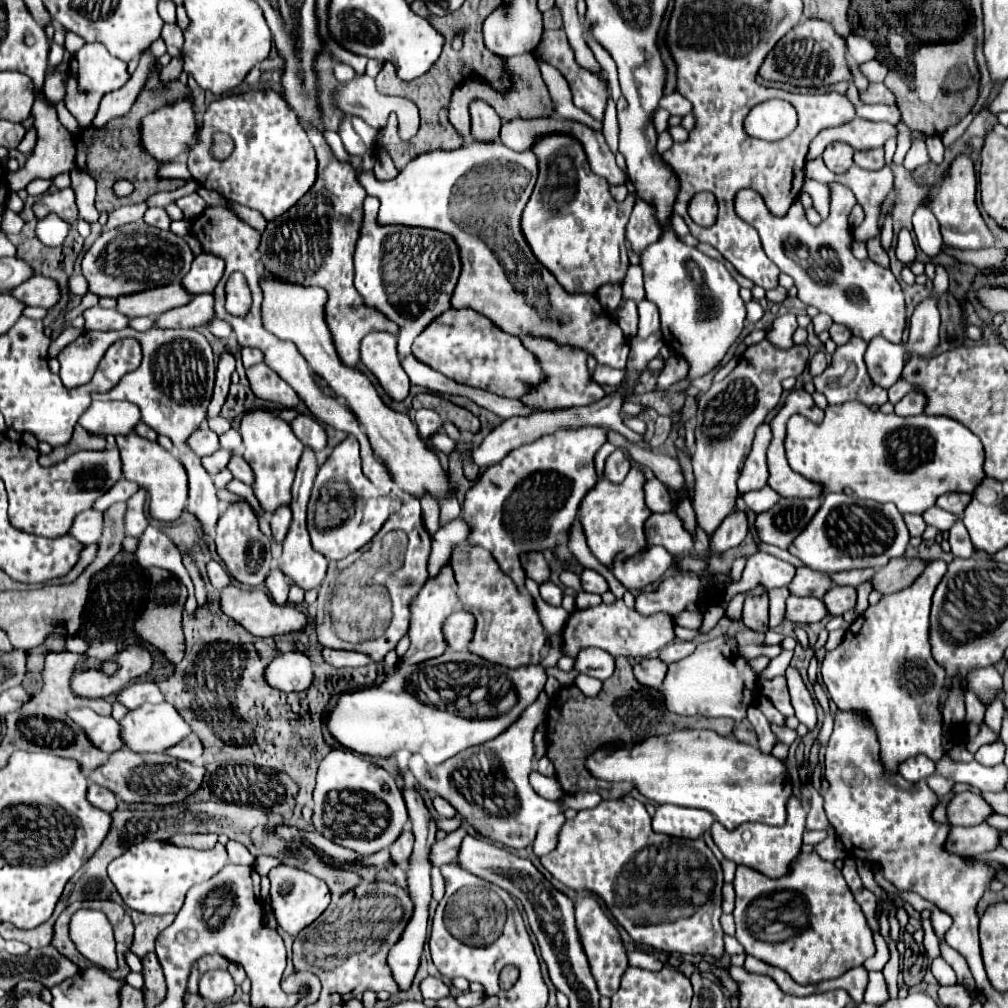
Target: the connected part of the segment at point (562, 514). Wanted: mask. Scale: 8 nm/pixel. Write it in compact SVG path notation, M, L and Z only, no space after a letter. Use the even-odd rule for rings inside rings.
M596 426L544 434L544 438L518 446L502 462L486 468L478 482L466 492L462 504L462 518L470 526L466 542L486 548L520 592L526 592L520 554L534 550L554 552L568 542L578 506L586 492L598 482L594 454L604 442L606 430Z

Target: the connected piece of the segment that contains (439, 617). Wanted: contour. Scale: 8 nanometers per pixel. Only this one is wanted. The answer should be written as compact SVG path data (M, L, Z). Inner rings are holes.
M446 564L438 576L434 578L428 578L426 584L422 586L422 590L414 596L414 602L410 602L410 648L404 656L404 662L408 664L416 664L416 662L424 662L428 658L434 658L434 656L440 656L448 650L446 646L446 638L442 634L442 626L446 622L446 618L460 610L462 606L458 606L458 592L454 590L454 572L450 570L450 564Z

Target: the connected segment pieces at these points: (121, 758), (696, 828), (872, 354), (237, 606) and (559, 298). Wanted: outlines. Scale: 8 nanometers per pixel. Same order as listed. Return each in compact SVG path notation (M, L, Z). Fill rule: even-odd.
M118 750L110 754L108 762L88 774L88 778L100 786L106 786L124 802L150 802L150 804L174 804L194 794L202 782L204 768L176 760L166 754L136 754L132 750Z
M658 806L652 818L654 832L676 836L676 838L700 838L706 830L710 830L714 816L706 810L688 810L680 806Z
M878 336L870 340L864 355L870 378L882 388L890 388L902 374L904 352L906 348L902 344L892 344L886 338Z
M226 586L220 592L220 612L226 614L228 618L232 618L234 622L242 624L248 632L252 632L254 636L276 636L276 634L286 634L292 630L302 630L306 626L306 616L302 612L298 612L296 608L290 606L278 606L274 602L270 602L268 594L254 588L240 588L240 586Z
M468 142L452 152L436 150L420 154L392 180L376 180L372 170L360 170L358 182L368 194L380 200L378 224L434 228L456 240L462 254L462 272L450 300L454 308L470 306L494 320L508 334L542 334L554 338L554 342L562 342L562 346L578 346L588 356L594 356L598 364L624 368L628 362L624 334L596 296L566 294L556 278L548 270L542 270L542 286L546 286L546 292L540 292L532 300L534 308L528 302L530 268L524 268L516 258L526 256L530 250L522 246L522 232L518 228L536 176L538 158L534 152L514 152L500 142ZM548 306L550 310L542 314Z

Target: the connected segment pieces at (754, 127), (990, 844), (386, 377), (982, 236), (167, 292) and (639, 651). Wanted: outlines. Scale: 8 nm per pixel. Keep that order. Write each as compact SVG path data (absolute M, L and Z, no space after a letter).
M772 98L752 108L746 122L746 132L754 138L777 141L786 138L796 128L796 110L792 104Z
M978 824L972 828L952 826L946 838L946 852L958 856L974 856L980 852L990 852L998 846L998 830L988 824Z
M372 332L364 336L360 344L360 360L394 402L402 402L408 396L410 380L400 366L394 334Z
M958 154L950 166L948 166L948 174L944 178L940 178L926 194L926 198L920 202L921 206L927 203L928 208L934 212L934 216L940 222L940 230L944 234L944 242L956 248L986 248L992 246L994 238L988 232L976 202L974 202L974 194L976 194L976 172L974 172L974 160L968 154Z
M174 282L170 286L158 286L158 288L150 288L150 290L142 290L138 294L126 294L122 298L118 298L116 310L128 318L136 318L136 316L150 316L150 318L158 318L158 314L164 314L166 310L184 306L188 302L188 294L186 290Z
M616 600L614 604L598 604L586 610L574 610L566 620L562 630L562 656L574 658L578 650L586 646L596 646L606 650L612 656L626 656L626 658L646 658L664 648L674 640L672 632L672 618L668 614L654 614L642 616L636 610L626 608L624 600Z

